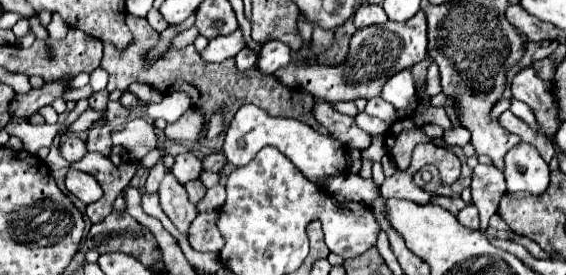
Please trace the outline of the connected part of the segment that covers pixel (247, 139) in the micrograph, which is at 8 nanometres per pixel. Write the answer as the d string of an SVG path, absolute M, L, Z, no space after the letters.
M254 105L240 107L226 131L222 153L228 157L228 161L234 167L244 167L266 145L272 145L282 155L286 155L296 165L296 169L314 185L320 185L326 177L342 175L346 171L346 149L342 147L342 143L338 139L334 139L330 135L320 135L310 125L306 125L298 119L272 117Z

